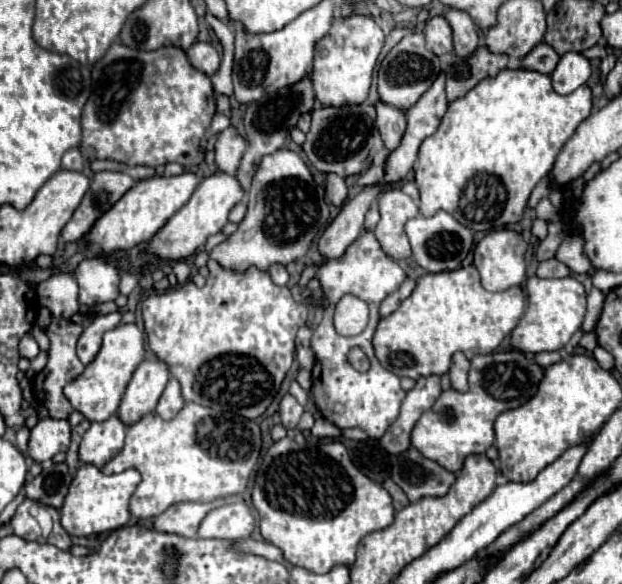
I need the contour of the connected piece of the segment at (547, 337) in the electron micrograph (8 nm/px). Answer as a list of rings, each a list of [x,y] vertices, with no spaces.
[[[573,277],[563,279],[527,279],[527,297],[529,309],[525,311],[519,325],[511,331],[511,345],[523,353],[541,353],[541,351],[559,351],[563,349],[573,333],[581,327],[585,317],[585,289]]]

